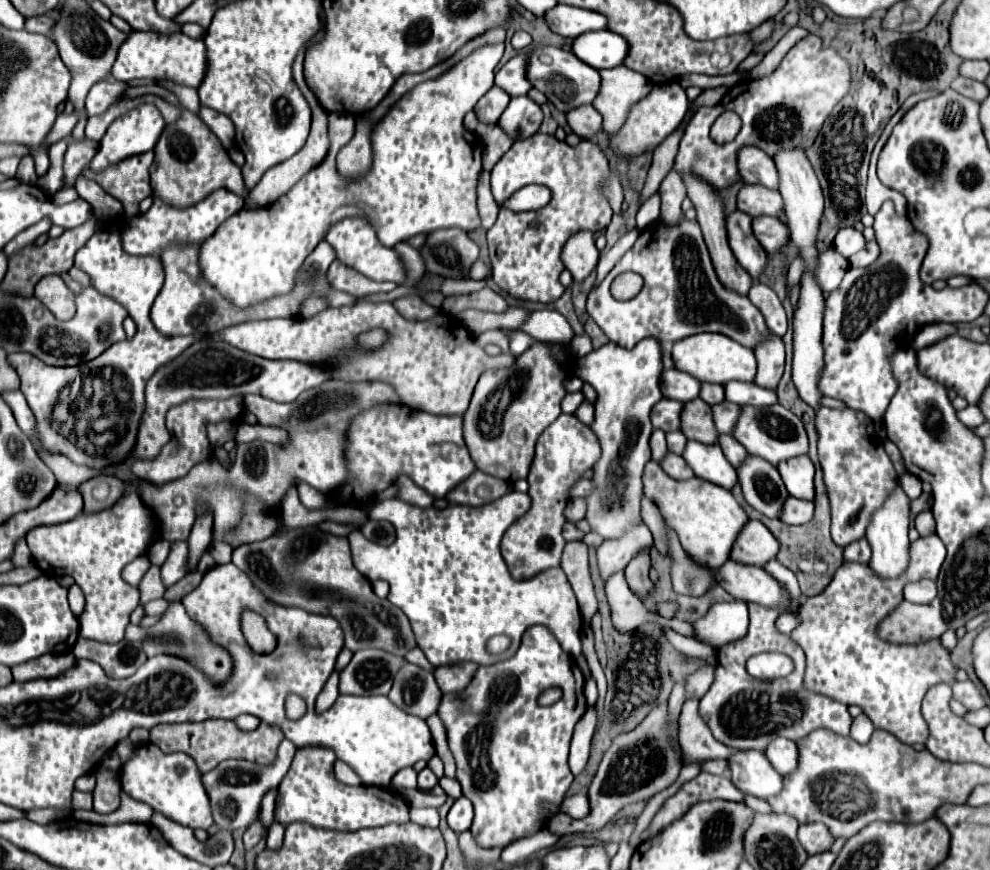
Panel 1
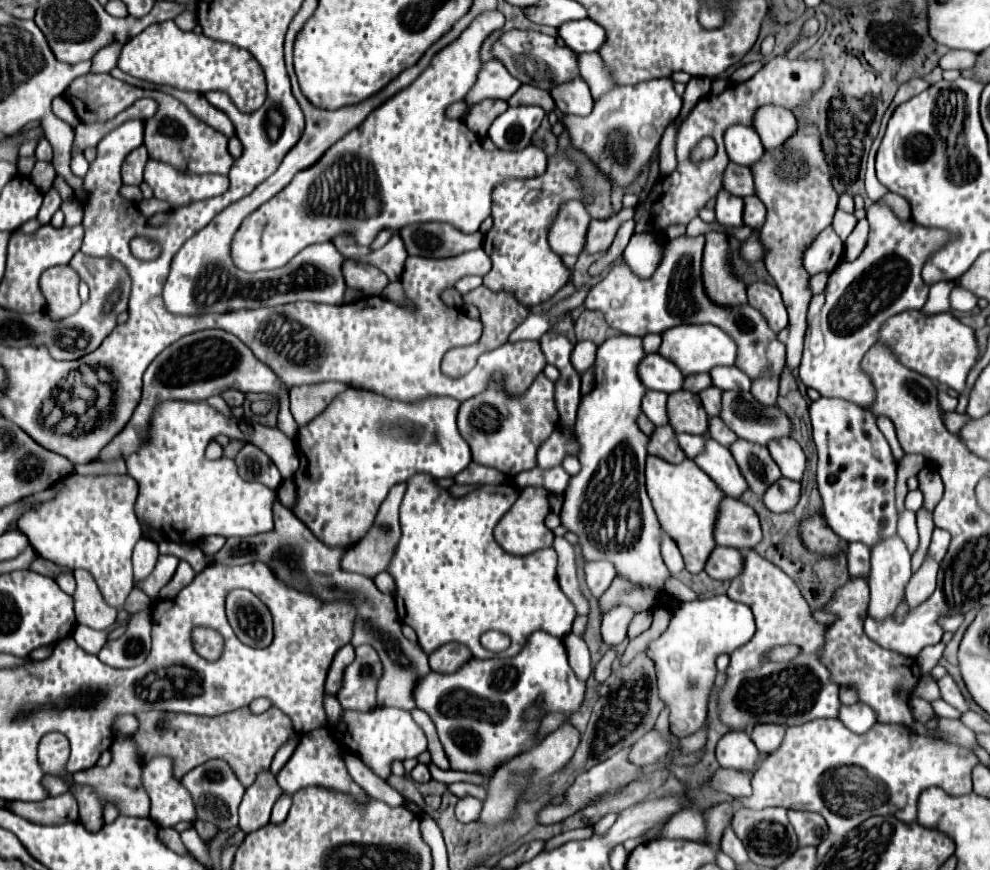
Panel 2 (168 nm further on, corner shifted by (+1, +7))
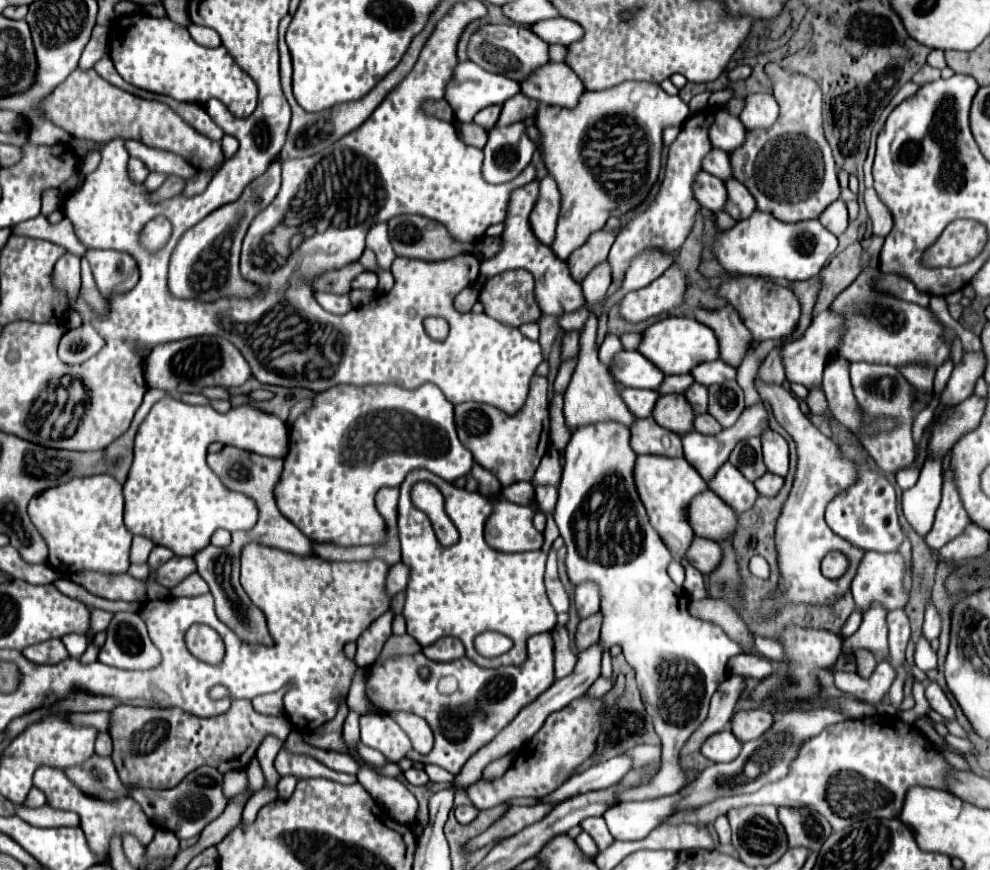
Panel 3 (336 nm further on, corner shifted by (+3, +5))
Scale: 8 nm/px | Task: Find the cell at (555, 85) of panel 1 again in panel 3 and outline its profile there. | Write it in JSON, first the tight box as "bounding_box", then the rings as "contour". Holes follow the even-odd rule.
{"bounding_box":[467,24,547,82],"contour":[[[485,24],[479,26],[467,44],[467,56],[471,62],[479,64],[483,70],[503,74],[511,80],[521,82],[529,72],[539,68],[541,64],[547,64],[547,44],[537,38],[529,28],[517,26],[517,24]]]}

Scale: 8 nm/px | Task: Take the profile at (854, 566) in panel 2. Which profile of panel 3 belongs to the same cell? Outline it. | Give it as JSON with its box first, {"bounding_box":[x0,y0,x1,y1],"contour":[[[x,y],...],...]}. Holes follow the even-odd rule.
{"bounding_box":[851,552,909,612],"contour":[[[865,552],[865,558],[859,564],[857,576],[851,584],[851,594],[855,598],[855,604],[861,612],[865,612],[873,602],[885,606],[885,610],[897,610],[905,608],[909,602],[909,592],[903,588],[903,580],[907,574],[907,564],[899,552]]]}

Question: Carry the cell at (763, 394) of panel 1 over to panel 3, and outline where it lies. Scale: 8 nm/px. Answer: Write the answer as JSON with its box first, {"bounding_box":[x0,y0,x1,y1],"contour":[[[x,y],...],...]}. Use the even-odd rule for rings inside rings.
{"bounding_box":[691,360,737,386],"contour":[[[713,360],[713,362],[703,362],[701,366],[695,366],[691,370],[691,376],[695,382],[703,386],[711,386],[711,384],[735,378],[735,372],[737,370],[733,366],[727,366],[723,360]]]}

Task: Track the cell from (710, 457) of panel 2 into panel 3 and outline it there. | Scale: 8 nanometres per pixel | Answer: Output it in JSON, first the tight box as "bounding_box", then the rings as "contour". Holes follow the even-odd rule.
{"bounding_box":[709,462,759,514],"contour":[[[729,462],[725,466],[721,466],[721,470],[709,482],[709,488],[723,502],[727,502],[735,510],[735,514],[743,514],[743,512],[751,510],[759,496],[755,486]]]}

